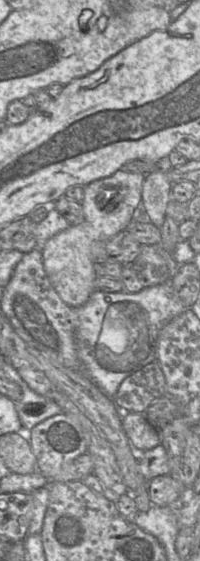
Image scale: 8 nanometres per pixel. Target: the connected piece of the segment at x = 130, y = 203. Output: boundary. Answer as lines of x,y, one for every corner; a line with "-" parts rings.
121,169
113,175
95,180
84,186
81,205
84,221
79,225
70,225
64,231
50,238
44,245
43,265
45,272
59,297
72,308
84,305
94,290
97,275
91,245
124,231
132,221
133,213
141,201
145,175
126,172

